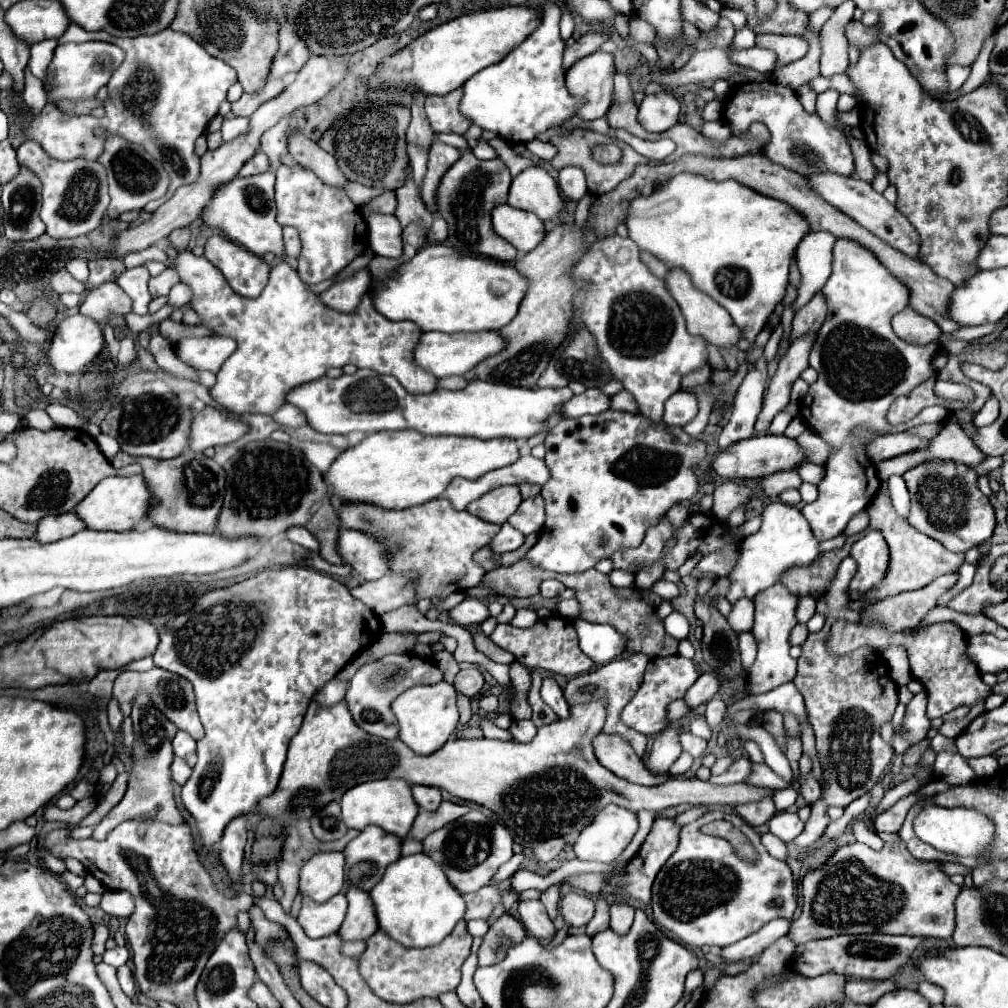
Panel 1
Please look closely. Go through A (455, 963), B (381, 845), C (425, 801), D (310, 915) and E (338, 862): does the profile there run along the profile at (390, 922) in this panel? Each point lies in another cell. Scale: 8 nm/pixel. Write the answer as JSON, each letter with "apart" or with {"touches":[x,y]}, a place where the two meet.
{"A":{"touches":[417,947]},"B":{"touches":[384,871]},"C":"apart","D":"apart","E":"apart"}

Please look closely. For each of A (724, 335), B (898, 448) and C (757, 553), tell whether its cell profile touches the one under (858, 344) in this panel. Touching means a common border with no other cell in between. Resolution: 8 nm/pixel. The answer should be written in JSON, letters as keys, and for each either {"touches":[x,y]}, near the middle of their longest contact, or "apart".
{"A":"apart","B":{"touches":[869,443]},"C":{"touches":[812,530]}}

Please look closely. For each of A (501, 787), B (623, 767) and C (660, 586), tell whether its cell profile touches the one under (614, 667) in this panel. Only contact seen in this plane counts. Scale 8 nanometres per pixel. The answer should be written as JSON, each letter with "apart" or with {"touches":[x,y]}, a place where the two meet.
{"A":{"touches":[591,700]},"B":{"touches":[626,741]},"C":"apart"}

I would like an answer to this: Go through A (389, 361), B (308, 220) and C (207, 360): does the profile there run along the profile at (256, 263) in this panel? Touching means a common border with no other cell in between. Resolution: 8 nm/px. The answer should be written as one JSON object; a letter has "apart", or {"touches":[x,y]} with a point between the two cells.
{"A":{"touches":[230,285]},"B":"apart","C":"apart"}

